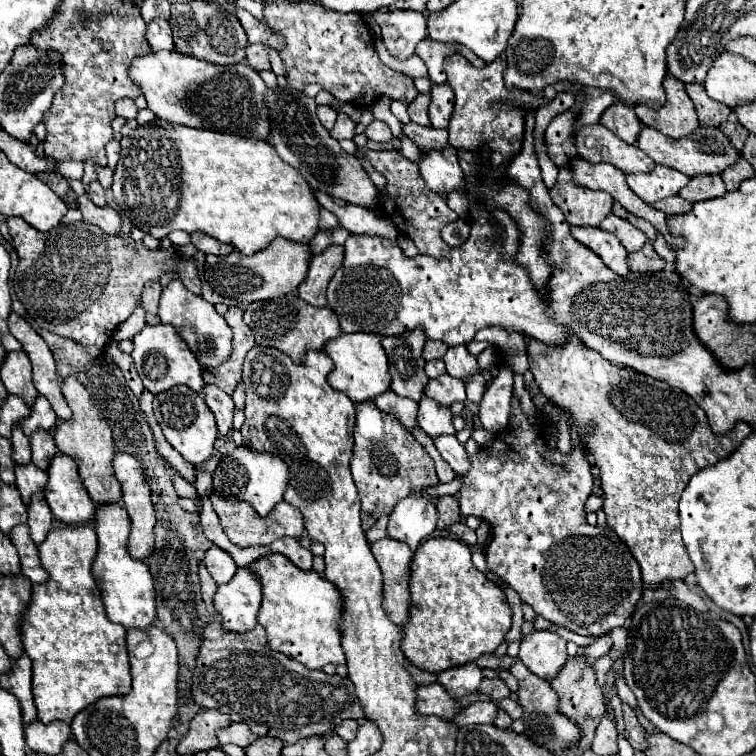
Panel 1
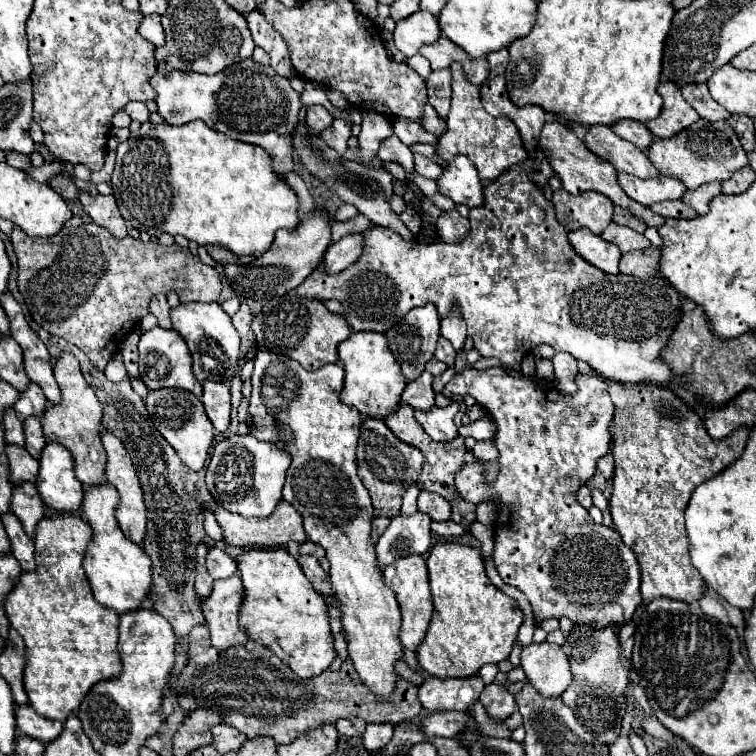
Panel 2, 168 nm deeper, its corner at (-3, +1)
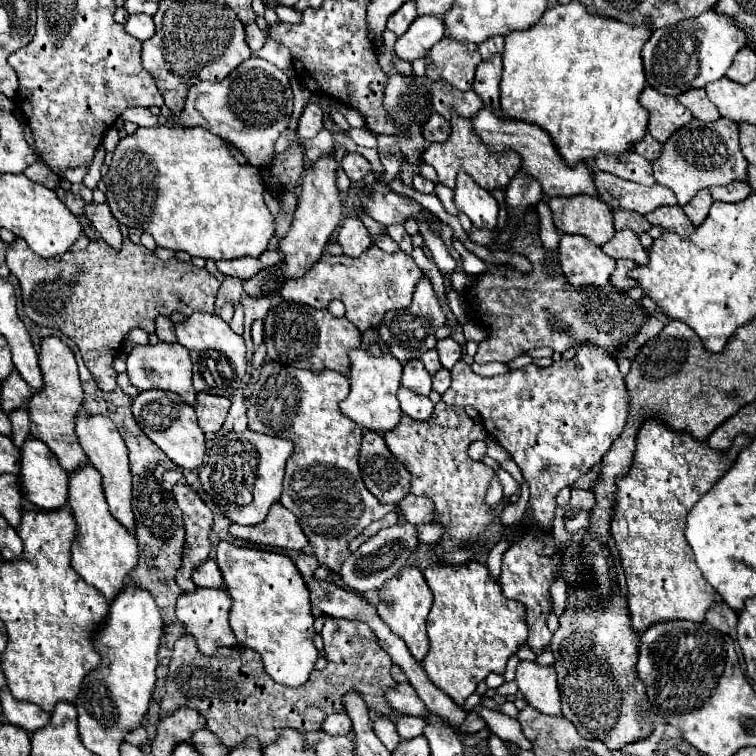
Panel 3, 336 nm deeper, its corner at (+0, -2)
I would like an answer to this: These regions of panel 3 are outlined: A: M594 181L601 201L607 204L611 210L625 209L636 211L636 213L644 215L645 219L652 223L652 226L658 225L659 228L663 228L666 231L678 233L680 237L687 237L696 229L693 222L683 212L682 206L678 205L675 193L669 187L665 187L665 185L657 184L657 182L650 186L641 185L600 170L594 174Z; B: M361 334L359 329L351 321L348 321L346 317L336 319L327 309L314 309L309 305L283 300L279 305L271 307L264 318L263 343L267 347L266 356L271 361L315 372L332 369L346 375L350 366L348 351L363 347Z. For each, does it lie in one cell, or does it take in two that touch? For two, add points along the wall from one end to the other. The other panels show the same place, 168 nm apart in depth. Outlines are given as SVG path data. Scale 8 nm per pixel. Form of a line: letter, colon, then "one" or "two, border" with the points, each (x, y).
A: two, border (677, 204), (657, 206), (644, 216)
B: one

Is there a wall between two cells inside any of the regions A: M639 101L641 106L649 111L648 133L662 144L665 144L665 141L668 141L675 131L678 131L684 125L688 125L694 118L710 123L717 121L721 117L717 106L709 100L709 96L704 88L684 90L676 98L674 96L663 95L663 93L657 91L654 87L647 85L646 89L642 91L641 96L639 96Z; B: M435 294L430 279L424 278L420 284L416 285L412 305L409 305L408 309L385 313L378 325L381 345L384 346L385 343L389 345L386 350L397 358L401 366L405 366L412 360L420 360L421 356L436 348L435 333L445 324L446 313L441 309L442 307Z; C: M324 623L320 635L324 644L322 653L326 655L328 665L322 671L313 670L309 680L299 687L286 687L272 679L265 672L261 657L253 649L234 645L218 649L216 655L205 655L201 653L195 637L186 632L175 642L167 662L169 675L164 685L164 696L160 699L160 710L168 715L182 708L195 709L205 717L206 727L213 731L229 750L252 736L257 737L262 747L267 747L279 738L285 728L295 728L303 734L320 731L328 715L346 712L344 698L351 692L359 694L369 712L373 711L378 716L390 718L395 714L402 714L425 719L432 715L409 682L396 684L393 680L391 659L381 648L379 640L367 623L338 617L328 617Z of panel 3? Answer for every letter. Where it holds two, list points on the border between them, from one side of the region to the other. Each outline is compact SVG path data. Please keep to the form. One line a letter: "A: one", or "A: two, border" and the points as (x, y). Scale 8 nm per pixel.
A: two, border (675, 98), (685, 107), (694, 117)
B: one
C: two, border (396, 684), (385, 694), (386, 700), (392, 706), (395, 713)

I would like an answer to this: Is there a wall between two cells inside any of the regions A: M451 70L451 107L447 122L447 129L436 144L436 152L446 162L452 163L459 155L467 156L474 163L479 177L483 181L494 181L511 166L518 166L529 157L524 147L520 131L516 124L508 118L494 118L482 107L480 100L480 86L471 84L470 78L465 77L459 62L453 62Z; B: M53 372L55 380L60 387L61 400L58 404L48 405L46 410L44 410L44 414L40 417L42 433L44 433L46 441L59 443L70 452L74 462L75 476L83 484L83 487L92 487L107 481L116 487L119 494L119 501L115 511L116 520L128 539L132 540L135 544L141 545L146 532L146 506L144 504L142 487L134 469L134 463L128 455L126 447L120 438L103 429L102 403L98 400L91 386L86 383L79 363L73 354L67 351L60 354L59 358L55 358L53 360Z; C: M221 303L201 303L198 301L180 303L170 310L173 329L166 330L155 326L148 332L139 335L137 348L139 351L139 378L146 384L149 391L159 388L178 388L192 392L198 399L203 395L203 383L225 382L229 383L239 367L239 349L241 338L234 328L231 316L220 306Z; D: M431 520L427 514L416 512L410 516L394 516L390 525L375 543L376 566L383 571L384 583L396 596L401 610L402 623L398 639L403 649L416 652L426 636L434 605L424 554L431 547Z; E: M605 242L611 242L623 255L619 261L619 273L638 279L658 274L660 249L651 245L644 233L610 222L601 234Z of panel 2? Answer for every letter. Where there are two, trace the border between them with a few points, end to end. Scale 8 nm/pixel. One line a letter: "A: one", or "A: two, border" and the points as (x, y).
A: one
B: two, border (103, 429), (100, 432), (100, 440), (106, 454), (105, 477), (107, 480)
C: two, border (173, 328), (187, 345), (192, 358), (192, 373), (202, 383)
D: two, border (421, 555), (414, 553), (402, 556), (389, 563), (383, 570)
E: two, border (650, 245), (636, 249), (622, 254)

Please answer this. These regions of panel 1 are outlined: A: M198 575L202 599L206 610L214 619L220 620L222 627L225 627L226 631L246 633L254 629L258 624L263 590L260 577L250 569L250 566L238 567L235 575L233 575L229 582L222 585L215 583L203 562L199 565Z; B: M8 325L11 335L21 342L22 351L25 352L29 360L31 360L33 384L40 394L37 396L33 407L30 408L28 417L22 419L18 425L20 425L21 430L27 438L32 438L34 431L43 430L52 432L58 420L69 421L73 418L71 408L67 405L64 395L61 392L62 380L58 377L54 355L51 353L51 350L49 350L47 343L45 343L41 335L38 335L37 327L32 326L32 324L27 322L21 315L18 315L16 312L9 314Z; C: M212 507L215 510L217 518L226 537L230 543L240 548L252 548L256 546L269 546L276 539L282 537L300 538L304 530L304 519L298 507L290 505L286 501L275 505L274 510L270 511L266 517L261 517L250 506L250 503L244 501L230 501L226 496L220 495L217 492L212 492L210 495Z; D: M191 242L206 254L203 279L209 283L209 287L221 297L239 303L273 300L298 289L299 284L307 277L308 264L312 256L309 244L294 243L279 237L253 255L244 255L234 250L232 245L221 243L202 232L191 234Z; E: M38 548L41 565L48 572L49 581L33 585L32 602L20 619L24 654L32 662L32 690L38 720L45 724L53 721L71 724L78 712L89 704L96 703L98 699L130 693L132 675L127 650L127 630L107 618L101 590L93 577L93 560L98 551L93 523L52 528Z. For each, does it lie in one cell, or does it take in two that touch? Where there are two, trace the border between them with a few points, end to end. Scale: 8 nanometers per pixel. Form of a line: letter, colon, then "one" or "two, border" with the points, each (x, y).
A: two, border (218, 585), (212, 602), (219, 618)
B: two, border (40, 394), (47, 399), (58, 419)
C: one
D: two, border (234, 250), (223, 255), (206, 254)
E: one

